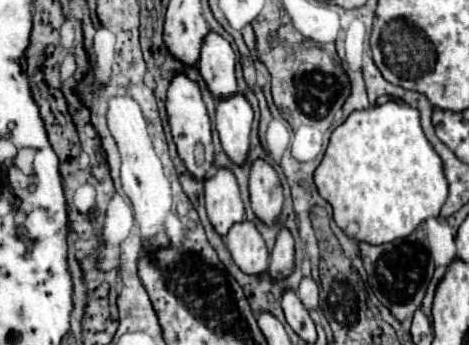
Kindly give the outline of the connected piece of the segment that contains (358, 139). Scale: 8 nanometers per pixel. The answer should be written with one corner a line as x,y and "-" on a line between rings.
394,100
352,112
332,132
326,154
314,172
314,184
318,188
318,194
332,206
334,222
350,238
368,244
386,244
412,234
416,226
422,224
426,218
438,216
448,194
442,160
422,132
418,110

